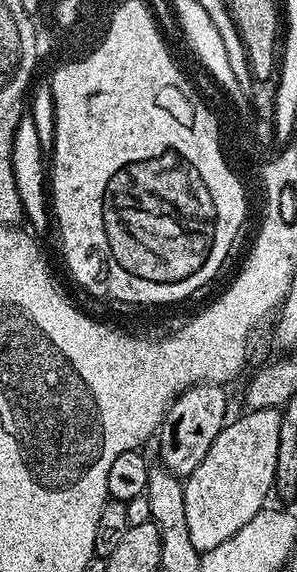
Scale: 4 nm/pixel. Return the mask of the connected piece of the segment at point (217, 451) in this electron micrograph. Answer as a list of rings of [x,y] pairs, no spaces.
[[[279,408],[272,409],[256,409],[255,411],[246,411],[242,413],[239,419],[231,418],[223,427],[220,437],[216,437],[216,441],[212,441],[212,449],[208,449],[208,454],[204,456],[204,461],[200,461],[200,465],[196,465],[196,469],[192,469],[192,473],[185,476],[182,492],[184,493],[184,517],[188,517],[188,537],[192,537],[192,545],[200,553],[205,553],[216,549],[216,545],[220,545],[224,541],[228,541],[228,537],[232,537],[232,533],[237,533],[243,525],[248,525],[248,521],[252,521],[252,517],[256,517],[256,513],[260,513],[267,506],[266,498],[272,495],[274,491],[274,474],[276,473],[276,457],[278,456],[278,438],[280,437],[281,414]]]

